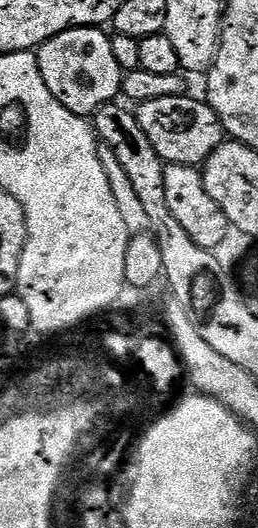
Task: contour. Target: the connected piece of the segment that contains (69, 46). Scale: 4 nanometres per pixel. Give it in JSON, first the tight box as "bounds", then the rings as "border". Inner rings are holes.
{"bounds":[36,26,123,117],"border":[[[71,26],[36,49],[47,90],[51,90],[51,94],[77,116],[92,117],[104,104],[114,103],[122,95],[123,71],[115,60],[110,33],[106,32],[97,26]]]}

